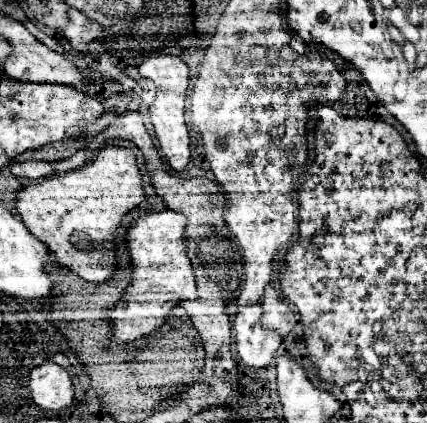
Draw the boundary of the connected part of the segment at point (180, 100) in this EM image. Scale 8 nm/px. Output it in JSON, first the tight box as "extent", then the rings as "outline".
{"extent":[137,56,191,172],"outline":[[[149,56],[145,58],[145,62],[137,66],[137,70],[141,76],[151,78],[157,84],[157,98],[149,106],[149,118],[155,128],[163,156],[167,158],[169,166],[175,172],[181,172],[191,160],[189,132],[185,124],[185,94],[187,94],[187,84],[189,84],[189,68],[179,56]]]}

